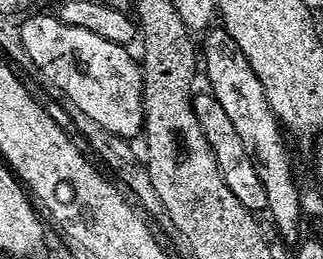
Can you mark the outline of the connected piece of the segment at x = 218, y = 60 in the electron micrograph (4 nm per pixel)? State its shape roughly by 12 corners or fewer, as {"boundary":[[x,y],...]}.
{"boundary":[[224,27],[203,39],[208,92],[249,152],[267,213],[296,242],[301,193],[247,55]]}

